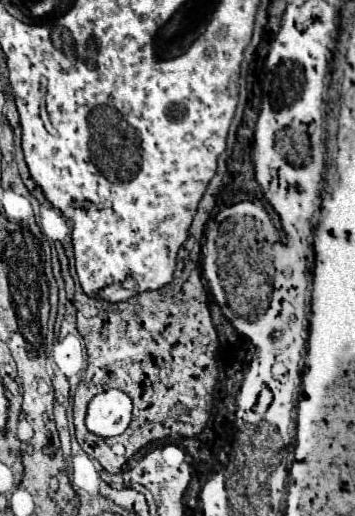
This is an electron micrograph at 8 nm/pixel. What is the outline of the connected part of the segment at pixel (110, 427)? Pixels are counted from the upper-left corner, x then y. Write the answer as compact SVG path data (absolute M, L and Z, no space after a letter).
M106 390L96 394L86 412L86 428L100 436L110 438L122 434L132 418L132 400L122 390Z

